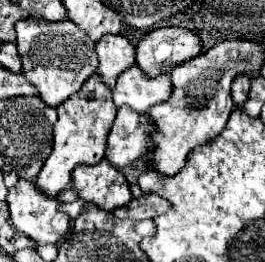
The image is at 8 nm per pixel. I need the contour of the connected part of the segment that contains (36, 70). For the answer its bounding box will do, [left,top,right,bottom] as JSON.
[16,18,98,108]

